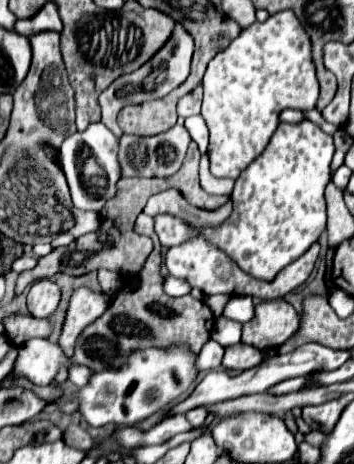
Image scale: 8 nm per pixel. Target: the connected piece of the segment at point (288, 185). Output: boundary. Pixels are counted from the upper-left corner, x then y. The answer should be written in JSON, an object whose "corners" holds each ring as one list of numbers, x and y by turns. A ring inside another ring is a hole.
{"corners":[[281,122,263,154,235,180,231,216,217,226,193,228,179,216,159,214,155,216,155,232,161,246,177,246,201,236,223,250,249,276,273,280,279,270,305,254,305,250,311,248,325,230,325,186,331,180,333,152,333,138,313,122]]}

